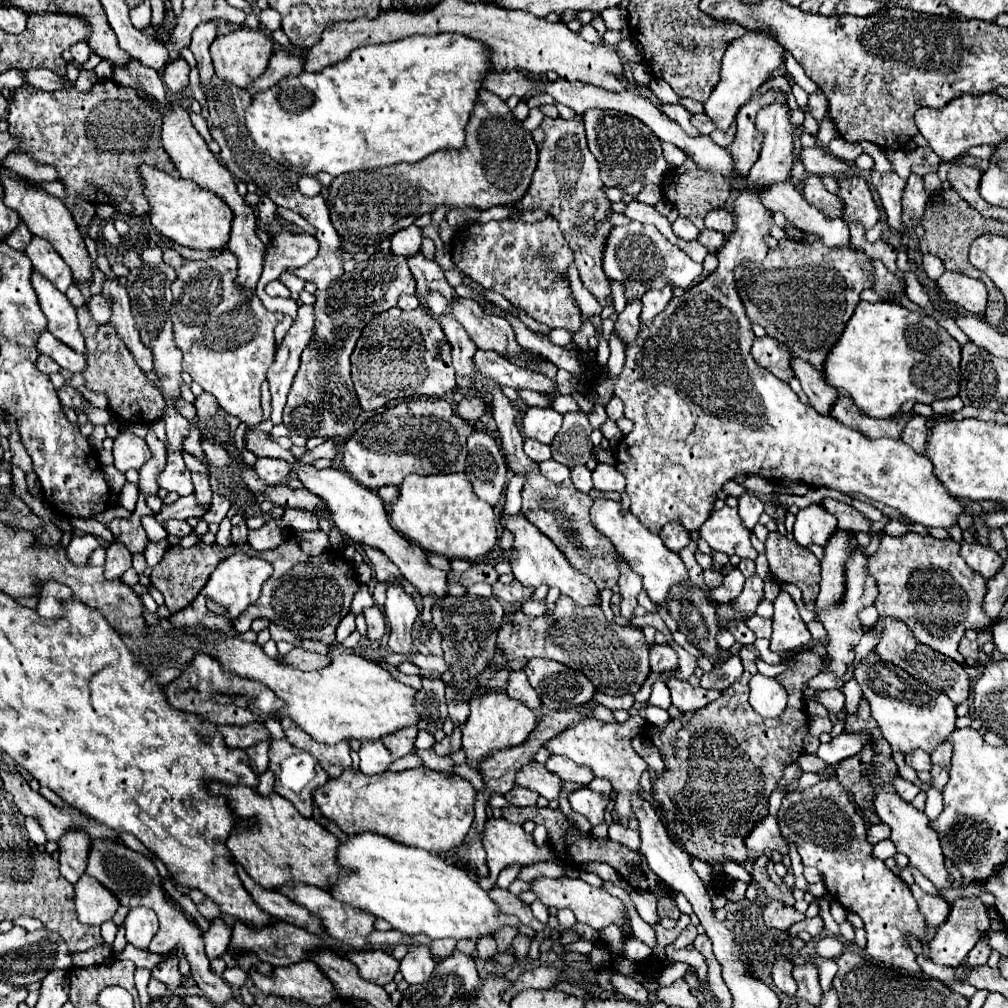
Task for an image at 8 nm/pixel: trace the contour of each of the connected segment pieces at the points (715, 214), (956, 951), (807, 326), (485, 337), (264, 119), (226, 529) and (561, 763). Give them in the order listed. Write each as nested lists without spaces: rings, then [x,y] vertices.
[[[726,208],[712,210],[712,212],[708,212],[708,216],[706,216],[706,228],[718,230],[718,232],[722,232],[724,236],[728,236],[728,234],[734,230],[734,224],[736,224],[736,218],[734,218],[734,214],[728,212]]]
[[[958,898],[958,900],[954,900],[950,916],[938,928],[936,936],[930,942],[930,954],[928,954],[928,958],[932,962],[936,962],[936,964],[942,964],[942,966],[960,966],[966,960],[968,952],[974,948],[974,944],[982,936],[986,936],[988,926],[990,926],[990,920],[988,920],[986,906],[978,898]]]
[[[784,238],[778,240],[778,248],[768,250],[768,256],[760,264],[740,264],[740,268],[736,268],[734,272],[734,278],[750,322],[760,324],[768,336],[780,340],[784,346],[788,346],[790,352],[796,352],[796,356],[812,362],[816,370],[822,372],[822,364],[832,344],[840,338],[846,322],[854,314],[856,304],[860,302],[860,292],[866,288],[874,288],[874,274],[870,272],[870,268],[872,260],[852,244],[828,248],[822,240],[814,240],[812,244],[808,244],[804,240]]]
[[[432,290],[432,292],[428,292],[428,294],[424,296],[424,304],[426,304],[426,308],[428,308],[432,314],[436,314],[436,316],[440,316],[440,314],[450,314],[452,318],[456,318],[456,320],[466,328],[466,332],[470,334],[472,342],[474,342],[476,348],[480,348],[480,350],[494,350],[494,352],[524,352],[530,360],[534,360],[534,358],[538,360],[538,358],[540,358],[540,356],[536,356],[534,352],[526,352],[526,350],[516,342],[514,330],[512,330],[512,326],[508,324],[506,318],[486,314],[486,312],[482,310],[482,306],[480,306],[476,300],[472,300],[472,298],[446,300],[440,292]]]
[[[412,36],[404,38],[392,44],[376,44],[376,46],[364,46],[356,48],[350,58],[342,60],[340,64],[328,66],[320,72],[302,72],[298,76],[286,76],[278,84],[274,84],[268,90],[262,90],[252,96],[252,104],[244,112],[246,130],[248,136],[254,140],[256,148],[264,154],[268,154],[272,160],[288,166],[290,170],[298,172],[300,176],[316,176],[318,172],[328,172],[334,178],[346,172],[354,170],[366,170],[366,168],[380,168],[380,166],[392,166],[398,162],[418,162],[426,158],[428,154],[442,150],[442,148],[456,148],[460,150],[464,146],[464,126],[468,122],[468,116],[478,100],[478,92],[482,90],[482,80],[488,74],[488,56],[484,56],[484,48],[476,44],[476,40],[464,40],[464,36]]]
[[[226,518],[226,520],[222,520],[220,522],[220,530],[216,532],[216,542],[220,544],[220,546],[230,546],[232,542],[230,542],[230,518]]]
[[[550,756],[544,766],[550,774],[556,774],[560,780],[572,780],[580,786],[588,786],[592,782],[592,772],[588,772],[588,768],[580,768],[564,756]]]

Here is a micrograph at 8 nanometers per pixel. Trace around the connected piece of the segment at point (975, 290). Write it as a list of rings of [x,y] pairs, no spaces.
[[[946,270],[938,278],[936,284],[940,284],[940,290],[944,292],[946,300],[952,306],[966,310],[968,314],[974,314],[974,316],[984,314],[984,310],[986,310],[986,286],[980,280]]]

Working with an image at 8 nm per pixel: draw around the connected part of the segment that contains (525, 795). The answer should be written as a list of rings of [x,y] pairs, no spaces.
[[[514,788],[514,790],[510,790],[508,794],[504,794],[504,798],[506,798],[512,806],[524,808],[524,806],[534,806],[534,804],[536,804],[538,792],[528,790],[528,788]]]

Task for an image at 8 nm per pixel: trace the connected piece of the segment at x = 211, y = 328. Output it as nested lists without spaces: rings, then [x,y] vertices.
[[[168,248],[164,250],[164,262],[176,268],[172,326],[174,344],[184,354],[184,370],[206,392],[214,394],[228,414],[238,416],[248,426],[260,424],[260,386],[266,380],[268,366],[274,362],[274,328],[284,314],[266,310],[254,290],[238,286],[238,260],[228,248],[208,260],[186,260]]]

